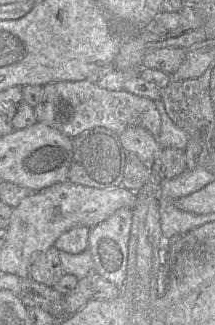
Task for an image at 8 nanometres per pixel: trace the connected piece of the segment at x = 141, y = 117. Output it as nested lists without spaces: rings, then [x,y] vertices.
[[[85,80],[59,81],[43,87],[40,102],[34,108],[38,122],[42,122],[74,138],[95,127],[103,127],[121,135],[127,128],[139,126],[157,137],[161,118],[153,100],[125,90],[112,91],[100,88]]]

